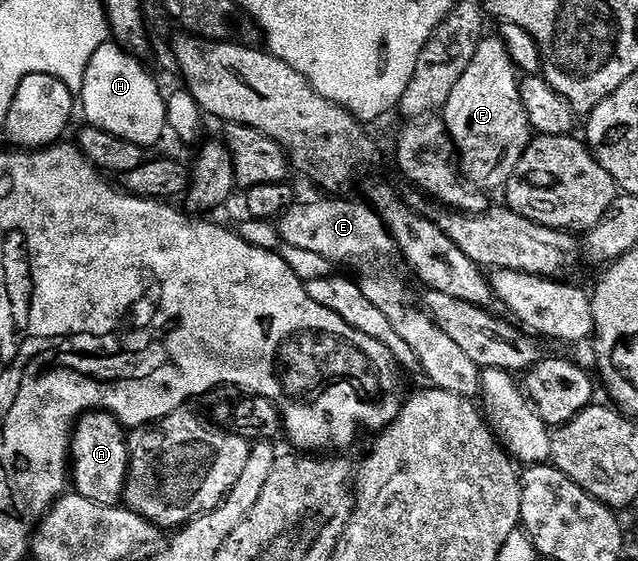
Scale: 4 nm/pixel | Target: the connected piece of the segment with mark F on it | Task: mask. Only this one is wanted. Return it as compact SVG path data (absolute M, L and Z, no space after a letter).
M483 38L482 44L476 49L476 57L472 57L472 65L468 65L456 89L452 89L452 97L448 97L444 108L444 122L454 142L458 165L466 176L466 182L480 191L494 193L497 187L498 190L505 188L516 165L520 165L520 157L524 157L532 138L532 128L518 88L520 72L514 66L502 38L490 38Z

